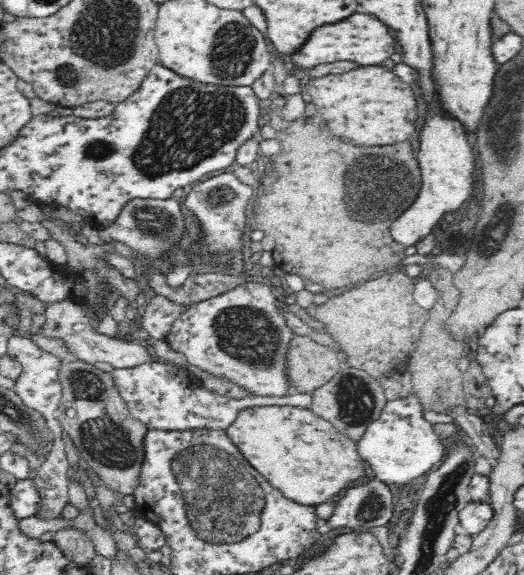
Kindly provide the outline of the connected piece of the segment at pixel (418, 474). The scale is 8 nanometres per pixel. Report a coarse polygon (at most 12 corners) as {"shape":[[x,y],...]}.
{"shape":[[411,396],[387,402],[358,440],[384,483],[407,484],[450,448]]}

